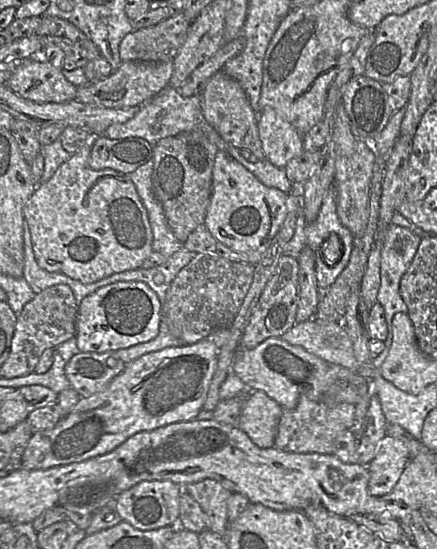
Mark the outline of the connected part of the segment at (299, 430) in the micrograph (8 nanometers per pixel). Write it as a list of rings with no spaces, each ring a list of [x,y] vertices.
[[[302,396],[294,409],[283,409],[278,424],[274,446],[283,451],[294,453],[333,454],[335,440],[345,429],[353,431],[356,425],[355,406],[348,403],[335,407],[308,399]]]

